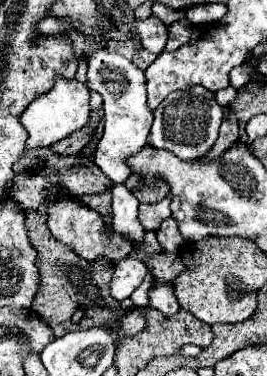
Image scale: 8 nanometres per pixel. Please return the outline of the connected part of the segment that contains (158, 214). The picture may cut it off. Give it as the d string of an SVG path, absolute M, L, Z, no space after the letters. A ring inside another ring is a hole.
M164 197L156 205L140 205L140 223L146 231L158 231L164 219L172 217L170 213L170 197Z

